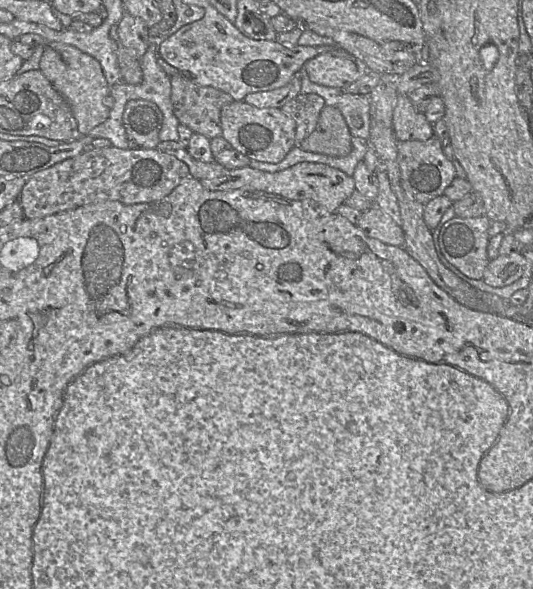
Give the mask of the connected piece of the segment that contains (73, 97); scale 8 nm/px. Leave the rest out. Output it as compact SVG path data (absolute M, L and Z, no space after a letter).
M28 33L18 39L23 44L44 46L39 69L69 104L81 134L88 135L94 127L107 120L110 109L104 105L104 97L109 94L109 84L94 57L72 45L47 41L38 34Z

